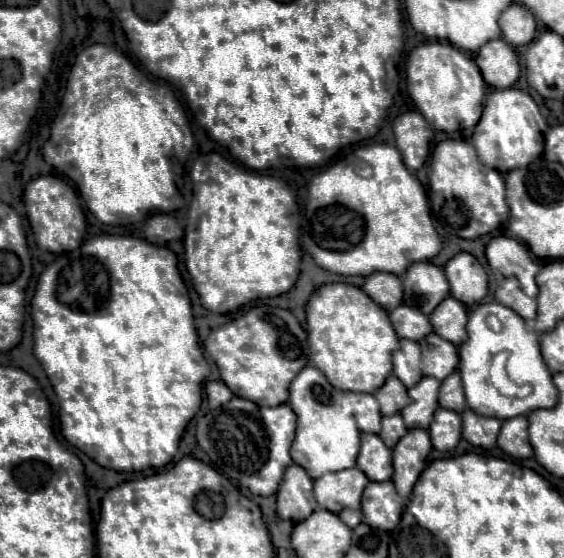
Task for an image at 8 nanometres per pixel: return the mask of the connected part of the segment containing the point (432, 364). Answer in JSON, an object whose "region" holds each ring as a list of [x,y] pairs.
{"region":[[[430,333],[420,341],[422,347],[422,371],[428,377],[444,381],[458,365],[458,349],[450,341]]]}

